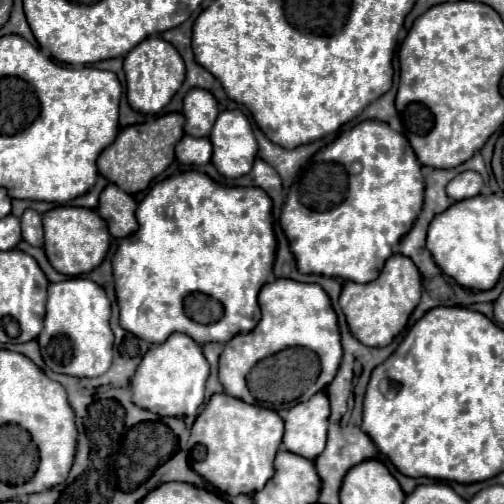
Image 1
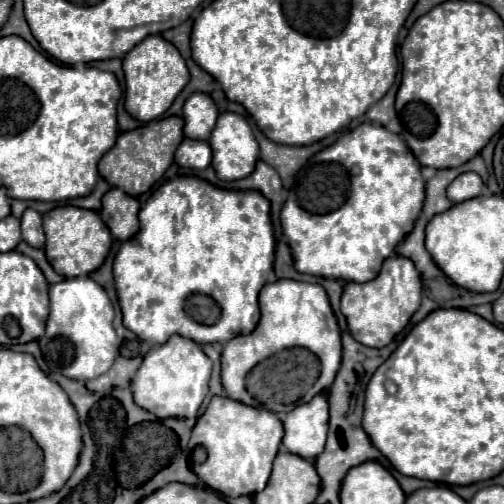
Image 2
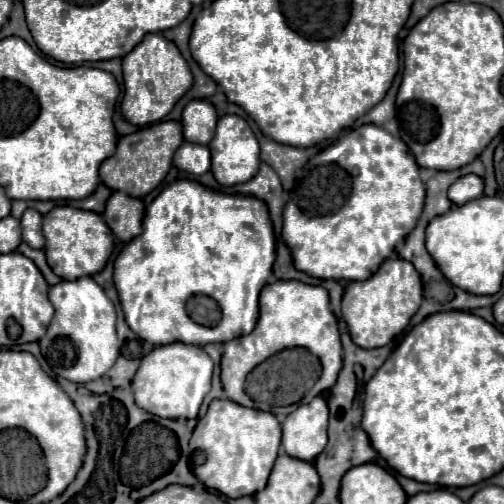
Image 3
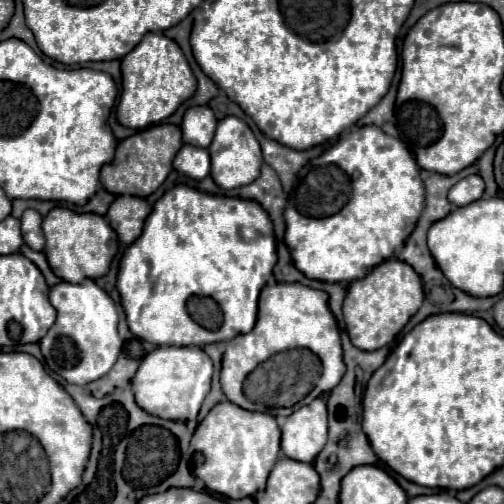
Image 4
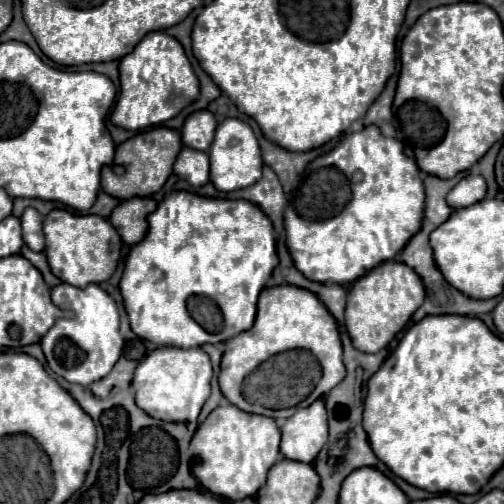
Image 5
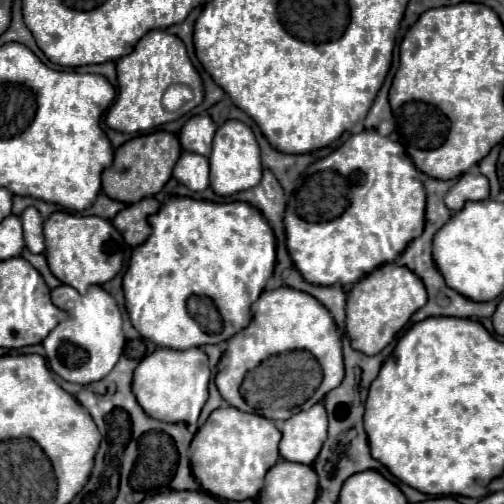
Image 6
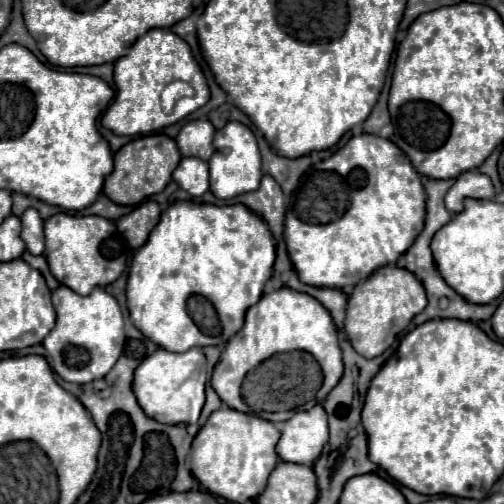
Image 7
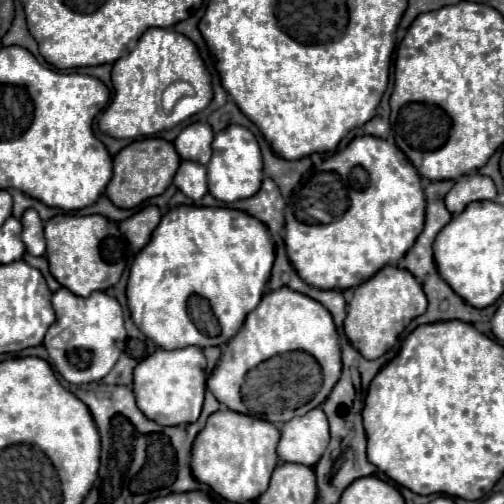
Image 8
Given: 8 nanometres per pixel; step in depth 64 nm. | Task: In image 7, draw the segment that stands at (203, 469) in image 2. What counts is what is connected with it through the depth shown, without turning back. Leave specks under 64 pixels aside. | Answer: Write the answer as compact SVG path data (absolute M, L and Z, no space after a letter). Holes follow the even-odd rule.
M220 408L212 412L192 442L192 474L206 490L230 502L254 500L264 492L268 476L278 462L278 454L274 450L278 440L280 432L272 422L232 408Z

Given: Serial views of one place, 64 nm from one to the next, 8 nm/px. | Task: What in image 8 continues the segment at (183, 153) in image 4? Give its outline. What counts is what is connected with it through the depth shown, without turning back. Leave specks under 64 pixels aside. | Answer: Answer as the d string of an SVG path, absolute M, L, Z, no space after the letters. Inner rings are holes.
M184 160L174 176L174 184L178 190L198 202L206 192L208 192L208 178L206 178L206 166L198 162L188 162Z

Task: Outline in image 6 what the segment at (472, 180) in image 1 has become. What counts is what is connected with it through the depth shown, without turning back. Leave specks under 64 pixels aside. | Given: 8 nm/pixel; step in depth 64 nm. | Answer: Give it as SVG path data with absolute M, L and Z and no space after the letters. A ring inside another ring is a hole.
M466 172L460 176L460 180L448 190L448 196L444 202L448 204L450 210L458 212L464 208L468 200L484 200L490 196L490 184L484 174L478 172Z

